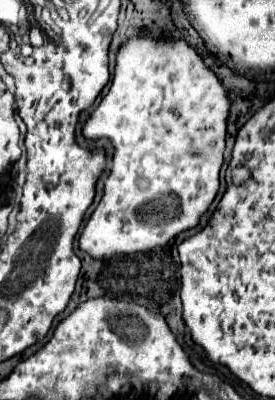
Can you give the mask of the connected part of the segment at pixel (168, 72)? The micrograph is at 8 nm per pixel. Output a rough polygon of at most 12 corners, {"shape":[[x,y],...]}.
{"shape":[[135,36],[83,125],[111,138],[81,250],[195,228],[229,98],[185,40]]}

